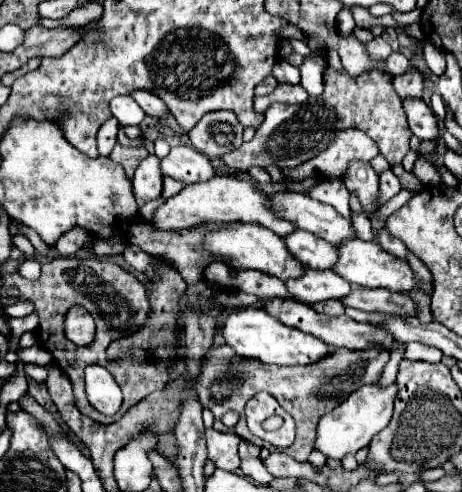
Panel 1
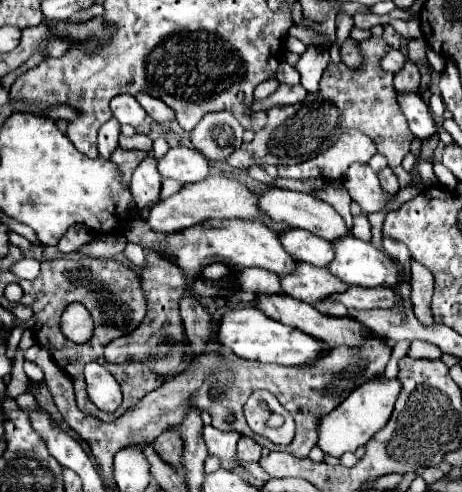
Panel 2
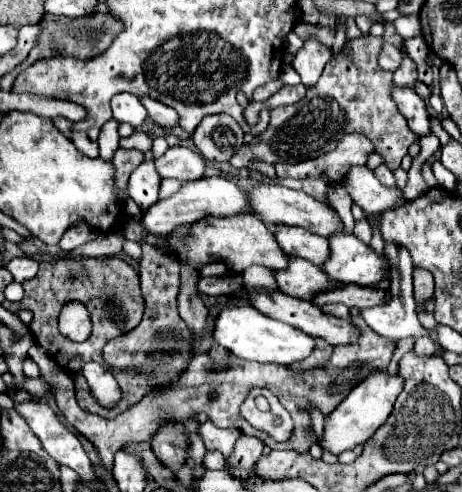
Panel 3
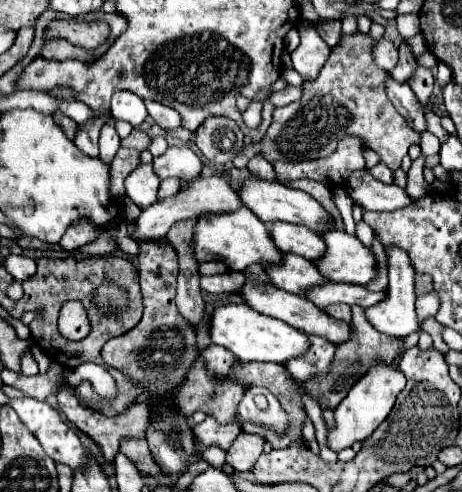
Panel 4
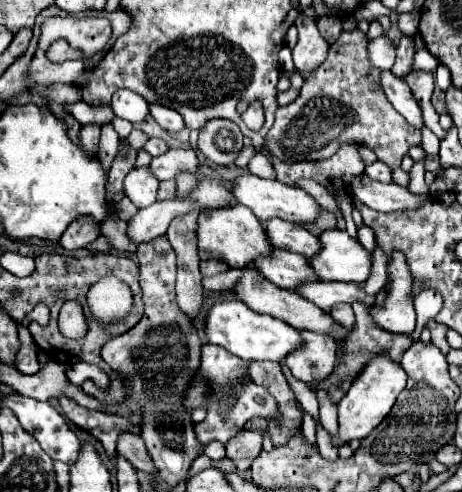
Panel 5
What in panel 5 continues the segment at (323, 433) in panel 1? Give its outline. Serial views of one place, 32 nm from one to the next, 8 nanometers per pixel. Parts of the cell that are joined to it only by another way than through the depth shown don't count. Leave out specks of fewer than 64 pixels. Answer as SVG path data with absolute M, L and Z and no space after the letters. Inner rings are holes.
M376 356L376 360L372 360L372 364L368 364L368 368L364 368L364 372L360 372L360 376L356 376L356 380L352 382L350 390L346 392L346 396L338 402L338 436L332 436L336 446L348 444L352 438L362 440L366 438L384 418L386 414L392 410L398 394L406 388L406 372L404 368L400 368L398 362L388 360L388 356Z

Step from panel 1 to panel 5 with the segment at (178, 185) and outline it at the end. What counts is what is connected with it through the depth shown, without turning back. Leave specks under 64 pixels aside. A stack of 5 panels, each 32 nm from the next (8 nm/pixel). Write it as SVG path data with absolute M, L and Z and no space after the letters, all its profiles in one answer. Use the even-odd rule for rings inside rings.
M166 180L166 182L160 182L160 190L158 190L158 200L172 200L176 198L176 184L174 180Z

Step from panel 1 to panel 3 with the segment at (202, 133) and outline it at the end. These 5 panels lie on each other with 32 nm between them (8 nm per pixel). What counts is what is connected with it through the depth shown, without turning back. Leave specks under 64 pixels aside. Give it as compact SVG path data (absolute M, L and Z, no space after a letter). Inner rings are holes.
M228 114L206 116L194 130L192 140L210 162L228 162L242 146L242 128Z

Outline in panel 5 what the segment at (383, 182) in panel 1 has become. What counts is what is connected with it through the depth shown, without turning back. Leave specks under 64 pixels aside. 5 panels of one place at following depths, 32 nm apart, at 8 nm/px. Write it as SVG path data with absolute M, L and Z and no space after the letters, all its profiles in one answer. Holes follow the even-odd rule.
M380 160L368 164L366 170L364 170L364 174L366 174L366 176L372 176L372 180L378 180L378 182L392 182L392 172L390 172L390 168L388 168L384 162L380 162Z

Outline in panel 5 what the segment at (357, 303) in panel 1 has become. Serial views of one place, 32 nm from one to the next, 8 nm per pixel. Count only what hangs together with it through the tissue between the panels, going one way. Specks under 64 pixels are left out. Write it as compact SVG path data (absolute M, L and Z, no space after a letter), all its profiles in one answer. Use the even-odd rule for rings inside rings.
M308 282L308 284L300 284L300 288L296 288L296 292L314 302L318 308L322 308L326 314L330 314L332 306L339 302L352 304L356 300L360 300L367 307L374 304L374 296L366 296L364 290L356 288L356 284L352 282Z

